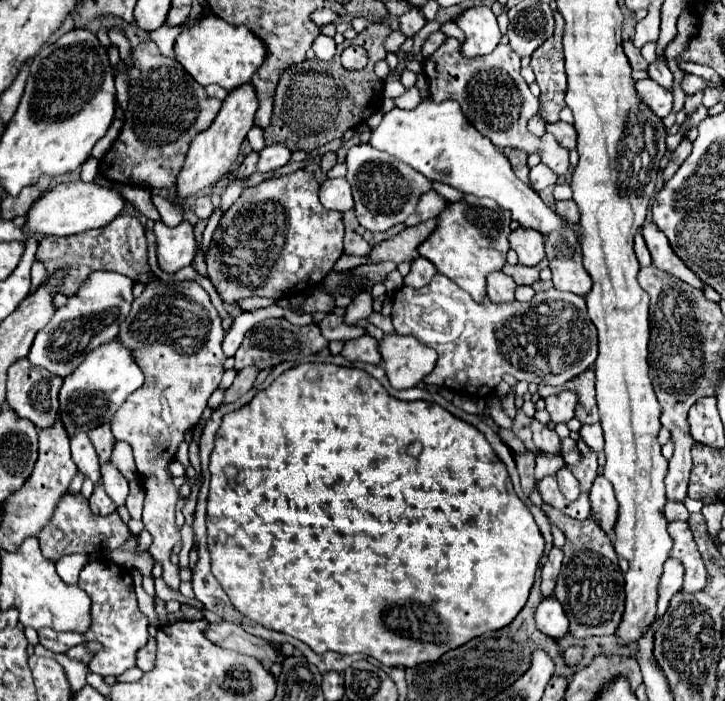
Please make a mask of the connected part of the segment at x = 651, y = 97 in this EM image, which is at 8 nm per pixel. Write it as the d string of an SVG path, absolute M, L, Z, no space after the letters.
M641 79L635 81L635 91L641 103L645 103L657 117L665 117L671 113L673 107L673 95L665 91L661 85L657 85L653 79Z

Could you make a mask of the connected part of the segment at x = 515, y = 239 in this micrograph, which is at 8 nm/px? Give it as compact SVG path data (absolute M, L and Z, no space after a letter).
M519 227L509 235L511 249L519 255L521 265L537 265L545 257L543 249L543 235L539 231Z

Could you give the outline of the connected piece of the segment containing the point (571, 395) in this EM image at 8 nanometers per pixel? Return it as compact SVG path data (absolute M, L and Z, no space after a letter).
M561 391L557 395L551 395L545 399L547 411L551 415L553 423L569 421L575 415L575 405L577 405L577 393L575 391Z

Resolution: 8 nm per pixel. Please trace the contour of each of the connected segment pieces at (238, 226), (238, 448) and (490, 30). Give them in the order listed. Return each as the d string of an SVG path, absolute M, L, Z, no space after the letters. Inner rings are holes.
M301 169L291 175L263 181L257 187L249 187L241 193L239 201L221 217L219 227L215 229L213 243L207 251L207 271L225 303L231 303L239 297L291 297L299 295L305 289L311 289L323 281L323 277L333 269L335 261L343 253L343 215L329 211L319 201L319 183L313 173Z
M301 363L301 365L281 373L267 389L259 391L251 399L251 403L247 403L239 411L227 413L223 417L221 429L217 433L217 439L215 439L215 449L213 449L213 455L211 455L209 471L211 471L211 491L209 491L209 505L207 505L207 533L209 533L209 551L211 551L213 575L221 583L223 591L229 595L231 603L245 617L249 617L251 621L255 621L255 623L259 623L259 625L263 625L267 629L273 629L273 631L279 631L279 633L285 633L285 635L291 635L291 637L303 641L315 653L325 653L325 651L335 651L335 653L341 653L341 655L363 653L363 655L369 655L369 657L381 661L387 667L415 667L419 663L437 661L443 653L447 653L451 649L457 649L459 645L465 645L469 639L479 637L479 635L483 635L487 631L501 629L501 627L509 625L517 617L517 613L527 603L529 591L531 591L531 587L535 583L535 571L539 567L539 559L541 559L543 549L545 549L545 539L543 539L543 535L541 535L533 515L529 513L529 509L523 505L523 501L513 491L513 483L509 481L509 475L507 475L507 469L505 469L503 461L495 455L495 451L491 449L491 445L487 443L487 439L485 439L485 435L481 431L477 431L473 425L465 423L465 421L453 417L449 411L445 411L443 407L439 407L435 403L427 403L427 401L401 401L401 399L391 397L383 389L383 385L377 379L373 379L369 373L365 373L363 369L337 367L337 365L331 365L331 363ZM228 467L231 468L231 479L226 477L226 469Z
M471 7L457 17L457 25L465 33L467 41L463 43L465 57L479 57L491 53L501 39L497 19L489 7Z

